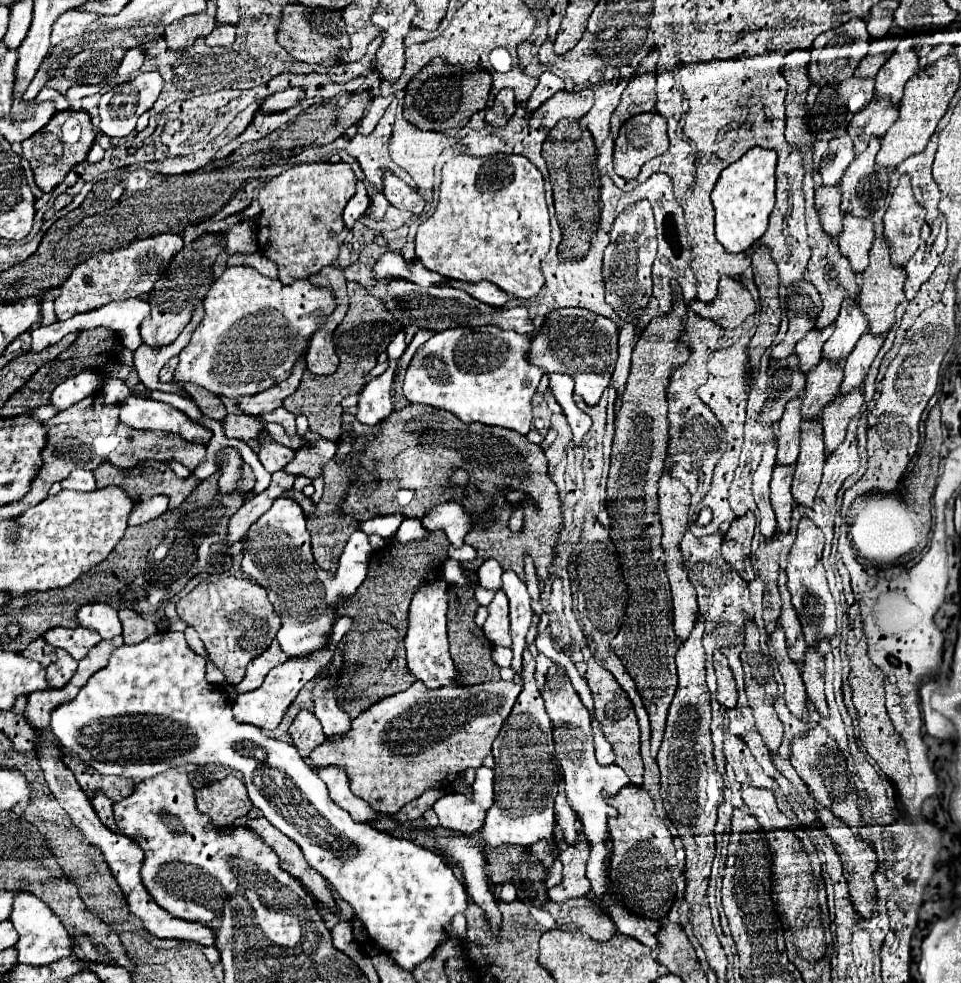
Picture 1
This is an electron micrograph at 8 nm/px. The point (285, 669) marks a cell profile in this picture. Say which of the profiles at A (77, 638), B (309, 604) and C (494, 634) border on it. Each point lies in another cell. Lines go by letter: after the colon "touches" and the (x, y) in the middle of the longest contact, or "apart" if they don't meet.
A: apart
B: touches (320, 648)
C: apart

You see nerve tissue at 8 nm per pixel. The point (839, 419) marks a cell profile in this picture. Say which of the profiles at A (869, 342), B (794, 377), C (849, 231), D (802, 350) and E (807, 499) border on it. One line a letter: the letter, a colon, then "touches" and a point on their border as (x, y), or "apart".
A: touches (849, 391)
B: apart
C: apart
D: apart
E: touches (823, 436)

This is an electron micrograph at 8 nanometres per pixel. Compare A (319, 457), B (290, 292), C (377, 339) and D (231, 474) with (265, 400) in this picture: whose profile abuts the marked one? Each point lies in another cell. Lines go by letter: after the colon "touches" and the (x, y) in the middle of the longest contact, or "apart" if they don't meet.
A: apart
B: touches (272, 386)
C: touches (297, 387)
D: apart

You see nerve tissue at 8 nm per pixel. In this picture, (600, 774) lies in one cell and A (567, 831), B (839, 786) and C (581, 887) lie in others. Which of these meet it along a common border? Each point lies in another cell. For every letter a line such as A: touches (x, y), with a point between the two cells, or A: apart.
A: touches (569, 805)
B: apart
C: touches (586, 867)

